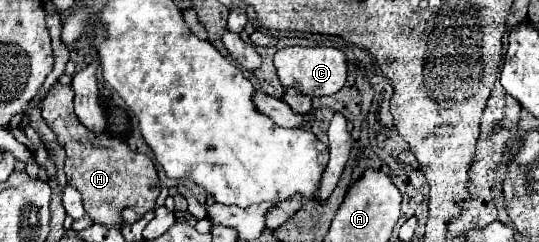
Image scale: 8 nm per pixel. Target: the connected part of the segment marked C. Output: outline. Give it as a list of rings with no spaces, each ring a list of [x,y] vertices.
[[[285,47],[275,53],[275,69],[283,87],[295,87],[309,97],[335,95],[347,81],[347,57],[335,47]]]

